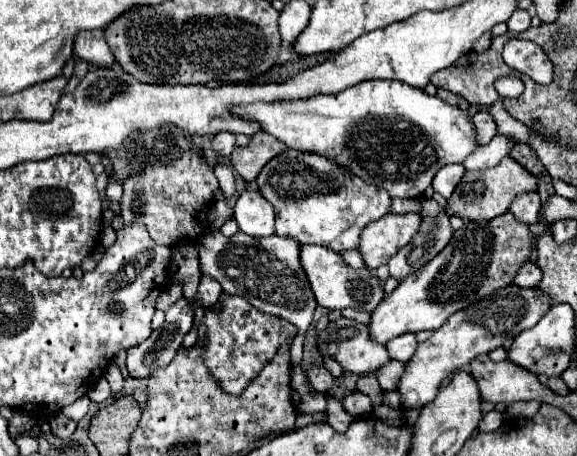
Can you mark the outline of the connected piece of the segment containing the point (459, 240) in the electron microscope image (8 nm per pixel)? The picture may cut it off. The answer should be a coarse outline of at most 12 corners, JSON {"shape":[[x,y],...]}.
{"shape":[[465,221],[371,313],[371,339],[439,329],[511,285],[533,237]]}

